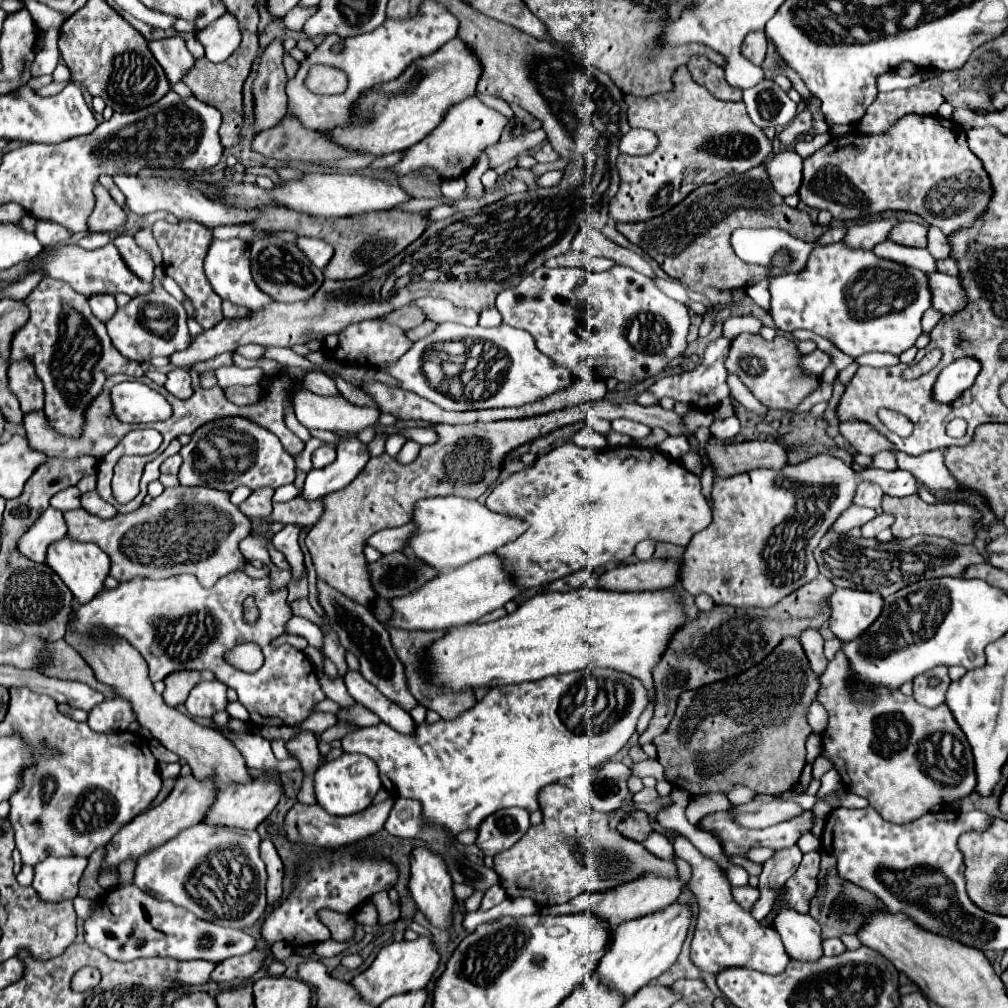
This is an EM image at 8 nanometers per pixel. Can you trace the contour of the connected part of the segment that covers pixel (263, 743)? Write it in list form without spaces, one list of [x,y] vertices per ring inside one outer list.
[[[217,713],[213,717],[213,721],[219,727],[219,733],[227,739],[233,741],[235,747],[239,747],[239,753],[243,753],[247,765],[251,769],[257,771],[267,771],[267,773],[284,773],[292,770],[301,770],[301,766],[297,759],[288,758],[286,760],[277,761],[271,745],[265,737],[259,737],[259,733],[231,733],[227,731],[227,723],[229,723],[229,715]]]

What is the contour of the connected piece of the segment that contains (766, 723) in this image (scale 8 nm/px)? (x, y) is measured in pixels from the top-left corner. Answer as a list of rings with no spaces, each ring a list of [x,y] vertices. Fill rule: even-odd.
[[[787,637],[763,663],[741,673],[739,677],[705,685],[695,691],[685,691],[679,697],[677,713],[669,729],[653,741],[653,745],[657,747],[659,763],[665,767],[665,773],[669,769],[667,781],[675,787],[683,787],[691,793],[691,797],[715,791],[727,793],[737,783],[747,785],[763,795],[775,795],[779,791],[795,789],[801,769],[805,767],[805,741],[811,735],[811,727],[805,715],[809,703],[817,695],[817,689],[819,677],[811,671],[801,643],[795,637]],[[759,751],[773,751],[775,763],[761,763],[759,759],[763,755]]]

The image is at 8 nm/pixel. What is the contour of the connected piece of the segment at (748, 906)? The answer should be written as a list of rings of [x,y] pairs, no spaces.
[[[745,885],[745,887],[733,887],[733,897],[735,901],[745,909],[745,911],[751,911],[755,901],[759,899],[759,891],[753,889],[751,885]]]

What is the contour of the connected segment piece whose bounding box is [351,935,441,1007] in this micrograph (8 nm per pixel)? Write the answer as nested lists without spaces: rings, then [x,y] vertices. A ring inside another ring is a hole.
[[[419,935],[415,941],[393,941],[393,943],[385,945],[377,953],[373,965],[367,971],[359,973],[351,983],[361,993],[363,999],[367,999],[371,1005],[379,1007],[385,999],[389,999],[393,995],[423,989],[423,985],[427,985],[431,981],[433,973],[437,971],[439,961],[441,961],[441,955],[437,951],[437,945],[427,935]]]

